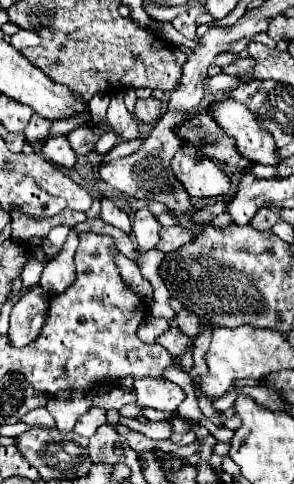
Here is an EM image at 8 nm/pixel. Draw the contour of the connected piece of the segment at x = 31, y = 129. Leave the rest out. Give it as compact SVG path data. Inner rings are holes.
M32 116L24 134L26 134L26 140L30 144L42 144L50 136L50 130L52 130L50 120L42 120L42 116Z

